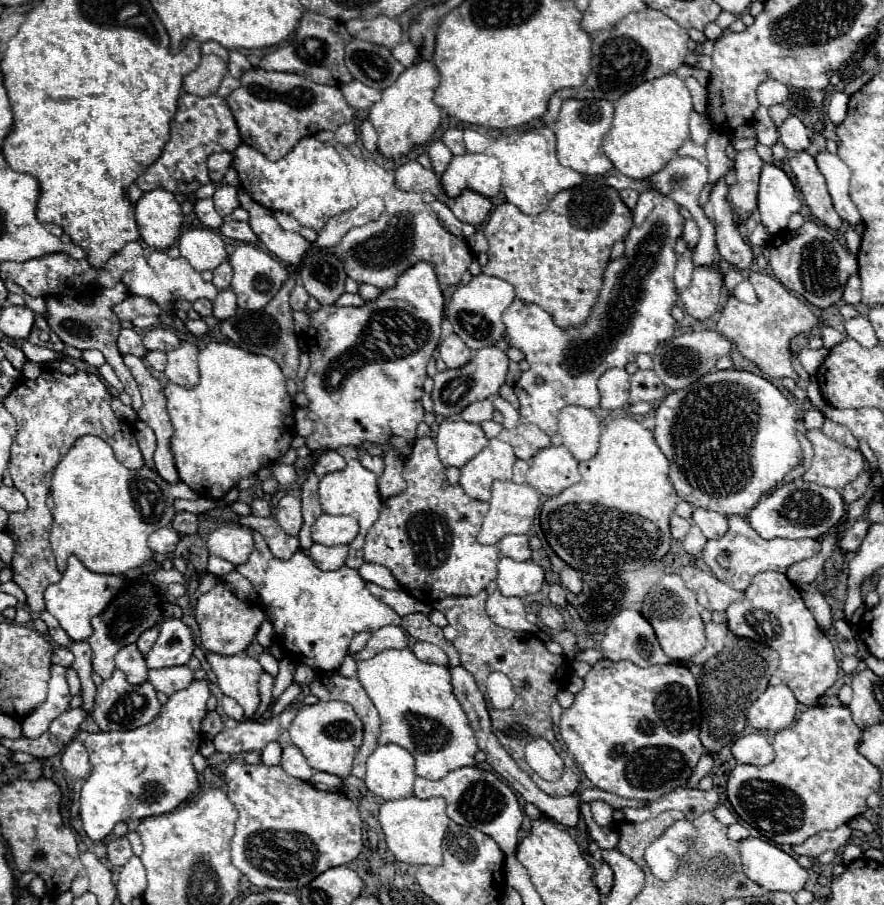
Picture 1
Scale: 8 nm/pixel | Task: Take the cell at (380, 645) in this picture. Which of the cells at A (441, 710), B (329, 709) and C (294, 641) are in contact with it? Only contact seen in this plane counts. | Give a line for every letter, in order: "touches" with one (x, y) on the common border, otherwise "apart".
A: touches (383, 650)
B: apart
C: touches (385, 626)

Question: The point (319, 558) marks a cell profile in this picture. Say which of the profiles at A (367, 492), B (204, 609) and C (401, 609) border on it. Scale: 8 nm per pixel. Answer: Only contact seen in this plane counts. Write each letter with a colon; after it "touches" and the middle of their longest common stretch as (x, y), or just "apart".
A: touches (347, 554)
B: apart
C: apart

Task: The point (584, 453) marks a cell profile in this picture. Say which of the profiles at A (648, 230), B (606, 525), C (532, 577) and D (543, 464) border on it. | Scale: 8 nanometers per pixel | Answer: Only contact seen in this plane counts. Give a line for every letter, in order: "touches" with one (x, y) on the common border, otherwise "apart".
A: touches (574, 404)
B: touches (599, 434)
C: apart
D: touches (570, 452)

